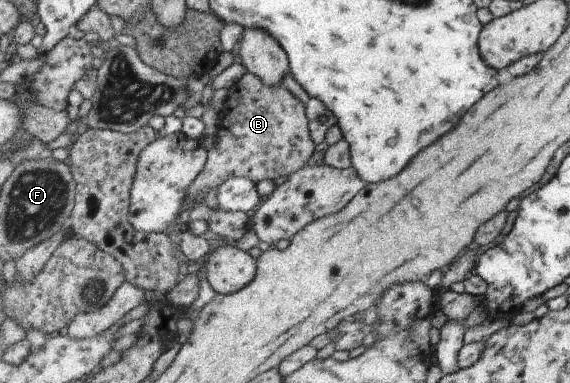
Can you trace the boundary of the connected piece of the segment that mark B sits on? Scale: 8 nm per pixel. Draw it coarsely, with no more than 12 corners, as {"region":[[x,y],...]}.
{"region":[[247,72],[184,206],[315,154],[305,104]]}

